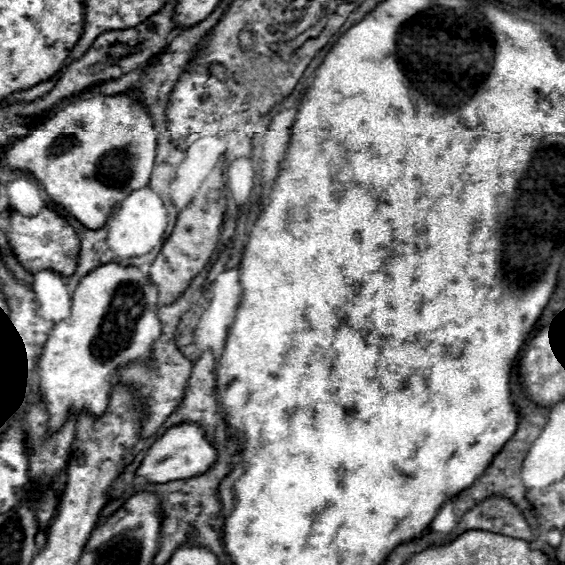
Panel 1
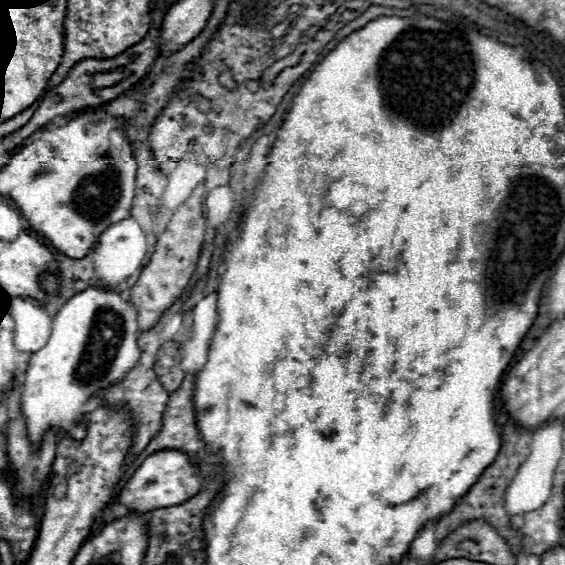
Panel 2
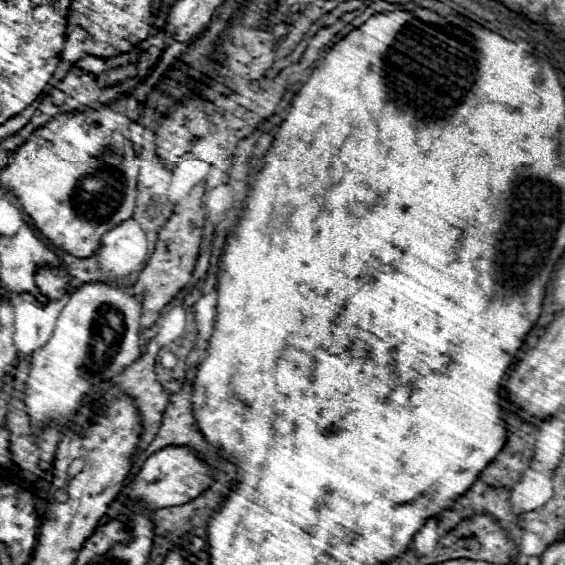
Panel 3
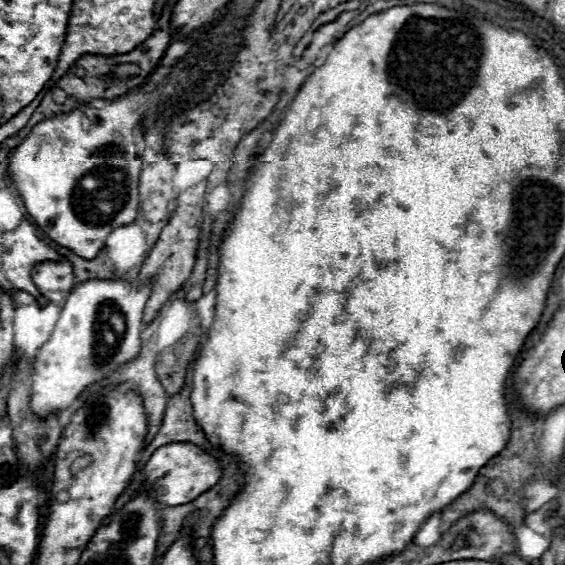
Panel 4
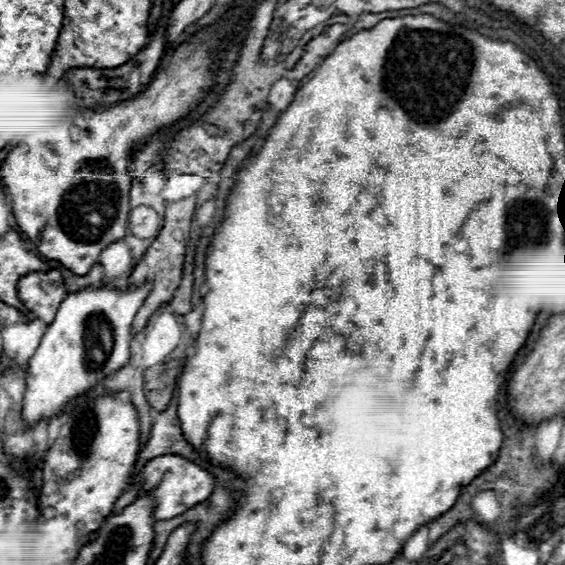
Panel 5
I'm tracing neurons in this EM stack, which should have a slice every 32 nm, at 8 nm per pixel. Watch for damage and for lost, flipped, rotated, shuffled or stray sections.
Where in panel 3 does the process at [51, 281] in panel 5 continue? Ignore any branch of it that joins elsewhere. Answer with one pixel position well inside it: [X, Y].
[53, 282]

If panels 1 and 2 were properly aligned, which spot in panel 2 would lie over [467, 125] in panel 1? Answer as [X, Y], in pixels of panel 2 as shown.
[445, 154]

